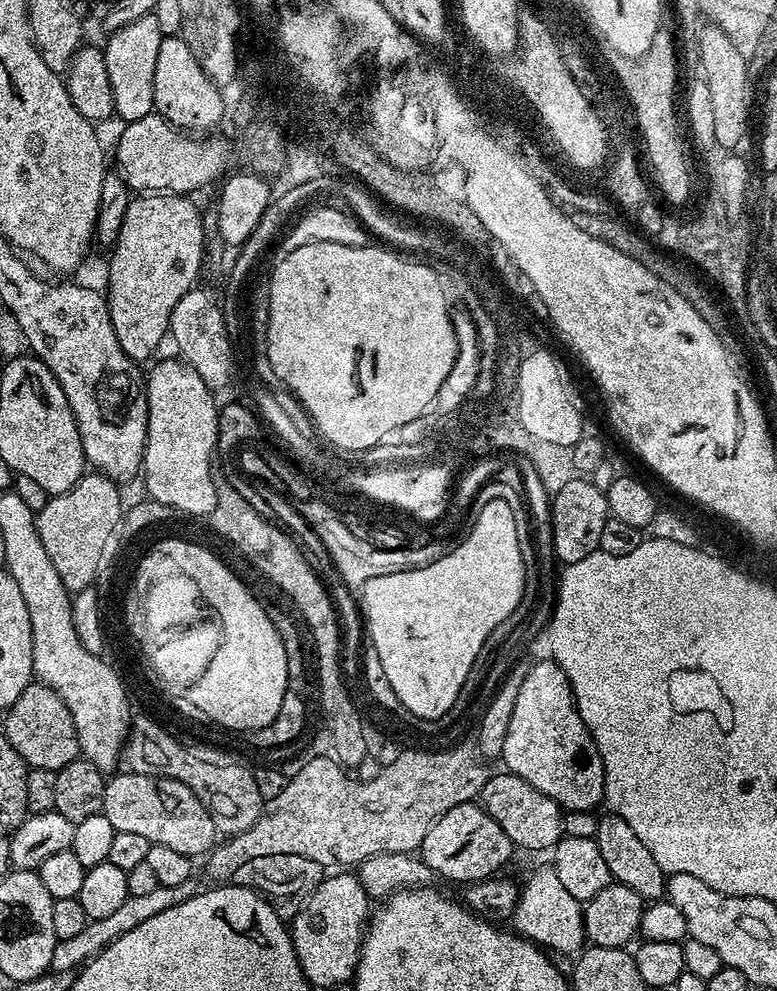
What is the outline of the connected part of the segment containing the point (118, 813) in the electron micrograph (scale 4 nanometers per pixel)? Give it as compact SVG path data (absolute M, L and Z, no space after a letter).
M117 771L104 785L103 814L110 818L110 826L114 826L116 832L139 834L151 844L170 846L178 850L178 854L193 858L203 857L218 840L216 824L202 802L194 798L190 786L182 786L182 782L170 778Z

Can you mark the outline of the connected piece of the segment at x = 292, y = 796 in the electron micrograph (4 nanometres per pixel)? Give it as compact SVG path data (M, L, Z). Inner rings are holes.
M448 748L445 752L401 751L394 762L383 765L378 778L372 782L353 778L335 759L318 754L296 773L291 773L282 794L265 803L254 826L221 839L207 853L208 876L212 882L231 881L234 870L265 854L299 854L301 858L311 858L326 870L332 870L337 866L357 866L368 856L383 852L415 853L438 817L454 806L475 801L488 781L489 765L469 748Z

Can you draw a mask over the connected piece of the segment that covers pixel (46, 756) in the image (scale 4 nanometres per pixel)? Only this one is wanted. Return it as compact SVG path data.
M33 682L18 694L18 698L3 713L2 734L14 746L29 769L58 771L62 766L81 759L78 730L74 730L74 718L66 710L66 702L50 686Z

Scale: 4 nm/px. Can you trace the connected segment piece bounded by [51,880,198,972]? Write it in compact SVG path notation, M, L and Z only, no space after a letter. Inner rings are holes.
M192 880L181 882L178 886L162 886L159 884L154 890L149 890L146 894L128 895L126 902L122 902L122 907L115 911L114 914L110 914L106 918L89 920L88 925L82 930L82 934L77 934L74 938L57 940L51 971L71 972L79 966L87 964L107 944L112 944L122 934L134 930L134 926L142 926L142 922L154 918L154 914L162 914L162 910L170 910L170 906L178 906L182 902L189 900L191 896L196 895L198 888L197 885L194 885L195 883Z

